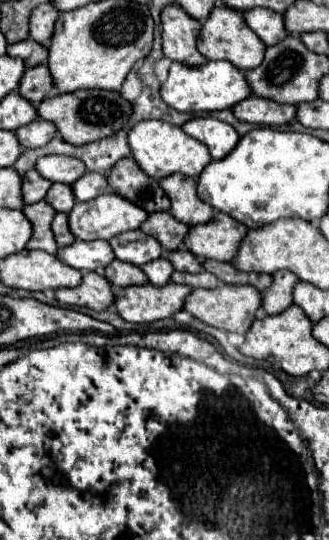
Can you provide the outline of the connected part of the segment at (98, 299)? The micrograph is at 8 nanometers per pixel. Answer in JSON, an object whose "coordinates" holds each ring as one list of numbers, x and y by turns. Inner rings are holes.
{"coordinates":[[82,273,82,283,74,289,58,289,56,301,68,307,88,307,94,311,104,311,112,305,110,283,98,273]]}

